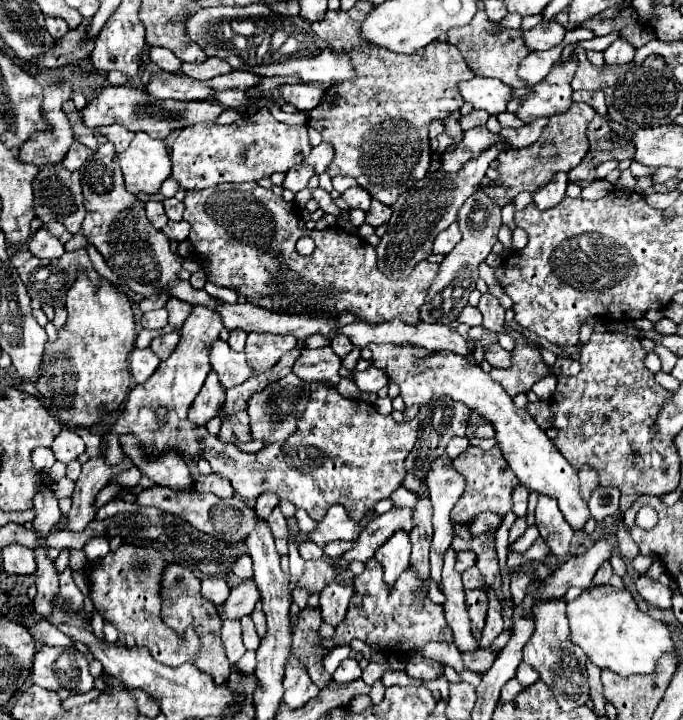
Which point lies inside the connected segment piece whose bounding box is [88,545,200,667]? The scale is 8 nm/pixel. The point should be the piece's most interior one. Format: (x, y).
(125, 584)

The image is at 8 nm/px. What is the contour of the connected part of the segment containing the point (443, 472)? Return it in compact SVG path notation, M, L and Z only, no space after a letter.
M444 453L442 457L438 457L432 463L432 469L428 471L428 477L426 477L426 485L428 485L428 491L430 491L432 505L434 505L434 517L432 517L434 539L432 539L432 547L430 547L430 576L436 581L438 587L443 590L441 585L442 557L444 557L444 551L450 547L450 541L452 541L452 535L454 535L454 529L450 525L450 511L456 505L456 501L460 499L460 495L464 493L466 481L464 481L464 477L460 473L456 473L456 469L452 469L452 459Z

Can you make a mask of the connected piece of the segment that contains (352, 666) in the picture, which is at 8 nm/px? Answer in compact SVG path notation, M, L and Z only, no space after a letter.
M350 657L350 659L342 661L340 667L336 669L336 673L334 673L334 681L336 681L336 683L350 683L350 681L358 679L360 675L362 675L362 669L360 669L358 661Z

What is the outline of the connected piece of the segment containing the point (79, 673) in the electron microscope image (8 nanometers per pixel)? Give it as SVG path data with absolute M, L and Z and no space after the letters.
M42 647L34 657L30 683L54 691L60 699L86 693L94 687L94 677L88 673L88 661L76 649Z

